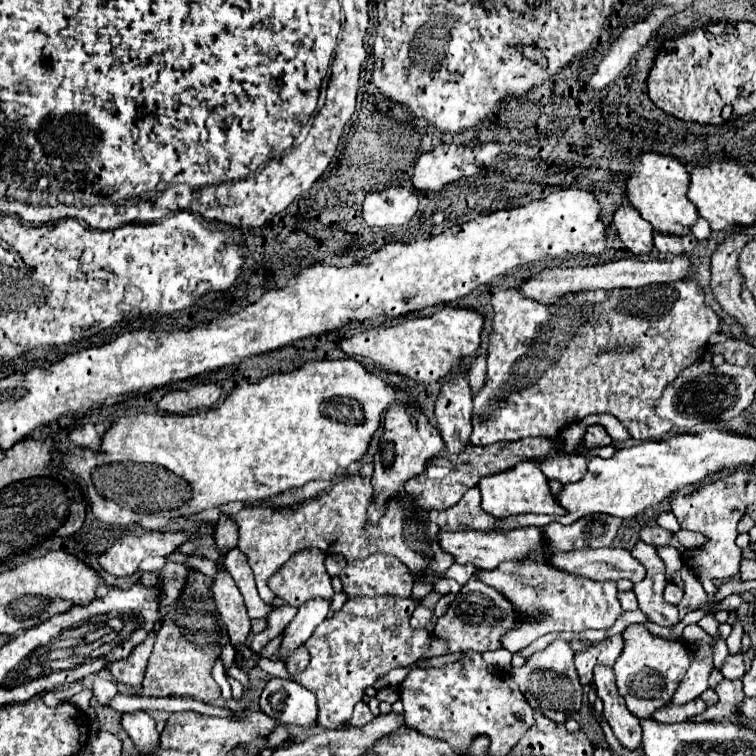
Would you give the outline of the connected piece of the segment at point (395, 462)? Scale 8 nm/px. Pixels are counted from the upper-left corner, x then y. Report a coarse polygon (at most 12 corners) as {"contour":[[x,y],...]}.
{"contour":[[387,410],[371,476],[371,524],[445,450],[425,414]]}

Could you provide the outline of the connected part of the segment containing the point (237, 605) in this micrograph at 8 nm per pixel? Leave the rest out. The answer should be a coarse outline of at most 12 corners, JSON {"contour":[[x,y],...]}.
{"contour":[[223,558],[213,580],[213,600],[231,644],[241,646],[251,620]]}

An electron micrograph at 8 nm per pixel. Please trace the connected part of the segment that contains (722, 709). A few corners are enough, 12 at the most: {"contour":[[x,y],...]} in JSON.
{"contour":[[723,680],[715,692],[719,702],[691,722],[739,716],[745,700],[741,680]]}

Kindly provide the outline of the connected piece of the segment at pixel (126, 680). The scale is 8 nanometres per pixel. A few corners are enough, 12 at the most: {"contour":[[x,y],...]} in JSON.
{"contour":[[155,634],[131,652],[127,660],[113,662],[115,682],[141,688]]}

